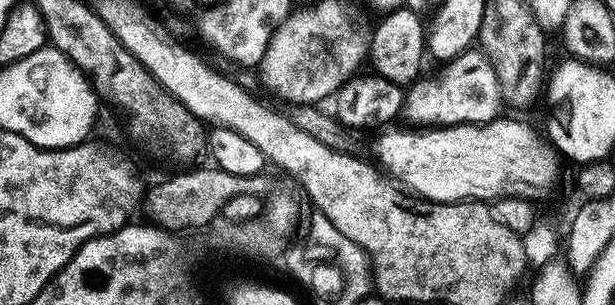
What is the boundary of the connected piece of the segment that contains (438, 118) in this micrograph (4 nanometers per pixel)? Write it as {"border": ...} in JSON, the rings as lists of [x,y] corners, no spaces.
{"border":[[[471,47],[458,57],[445,62],[435,77],[423,76],[405,90],[404,117],[414,127],[477,125],[495,120],[503,112],[502,96],[496,73],[481,48]]]}

